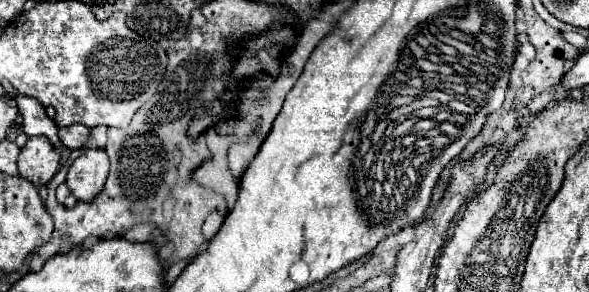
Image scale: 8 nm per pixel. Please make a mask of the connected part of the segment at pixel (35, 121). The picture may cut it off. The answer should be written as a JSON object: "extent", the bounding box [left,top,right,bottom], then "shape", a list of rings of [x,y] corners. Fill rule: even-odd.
{"extent":[16,94,62,148],"shape":[[[24,94],[16,96],[16,104],[18,104],[18,112],[22,114],[22,120],[24,120],[24,132],[28,136],[46,136],[56,148],[60,148],[62,142],[58,138],[58,126],[54,124],[52,118],[46,116],[44,106]]]}

